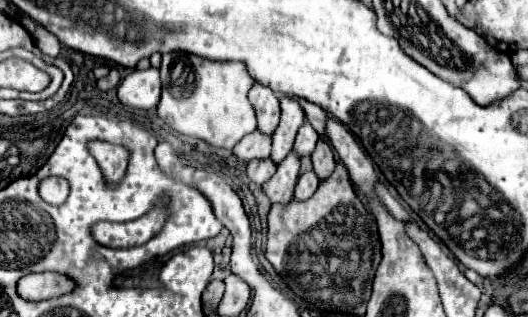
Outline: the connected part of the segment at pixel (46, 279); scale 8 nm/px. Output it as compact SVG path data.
M45 271L45 273L29 273L17 281L17 295L27 301L43 301L55 299L71 293L77 283L61 273Z

